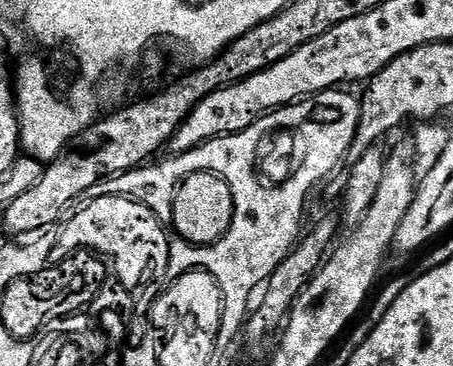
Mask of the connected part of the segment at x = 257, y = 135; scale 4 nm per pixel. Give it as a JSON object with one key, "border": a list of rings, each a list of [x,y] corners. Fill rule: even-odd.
{"border":[[[350,90],[319,92],[317,96],[289,105],[287,116],[278,110],[265,113],[251,128],[240,134],[209,140],[196,150],[188,150],[179,156],[167,155],[163,157],[164,160],[147,163],[135,171],[126,172],[117,177],[117,180],[103,180],[98,184],[96,192],[118,191],[121,196],[127,195],[142,203],[154,202],[151,208],[158,214],[158,219],[169,222],[172,200],[180,182],[184,182],[188,174],[197,171],[224,178],[226,180],[224,186],[228,188],[228,194],[230,194],[228,226],[216,238],[205,241],[192,240],[189,236],[182,235],[177,227],[167,227],[166,237],[170,243],[168,273],[182,276],[193,273],[195,270],[218,272],[218,276],[222,276],[218,284],[224,298],[222,309],[231,312],[231,317],[227,318],[227,326],[231,333],[238,334],[243,331],[248,319],[247,310],[240,308],[238,303],[248,303],[253,298],[254,291],[259,287],[258,292],[267,283],[270,275],[288,258],[295,249],[295,245],[299,243],[304,232],[304,224],[294,224],[294,228],[290,228],[290,220],[294,220],[294,212],[301,212],[298,204],[308,204],[302,192],[310,194],[316,184],[321,185],[331,175],[329,172],[338,163],[346,160],[346,151],[356,138],[361,109],[359,97],[353,96]],[[285,122],[289,125],[297,124],[304,134],[309,136],[308,141],[312,145],[310,159],[306,161],[305,168],[290,182],[280,180],[278,184],[274,182],[268,185],[256,176],[252,168],[254,151],[262,146],[276,150],[280,146],[278,126]],[[278,200],[286,200],[286,204],[278,204]]]}

